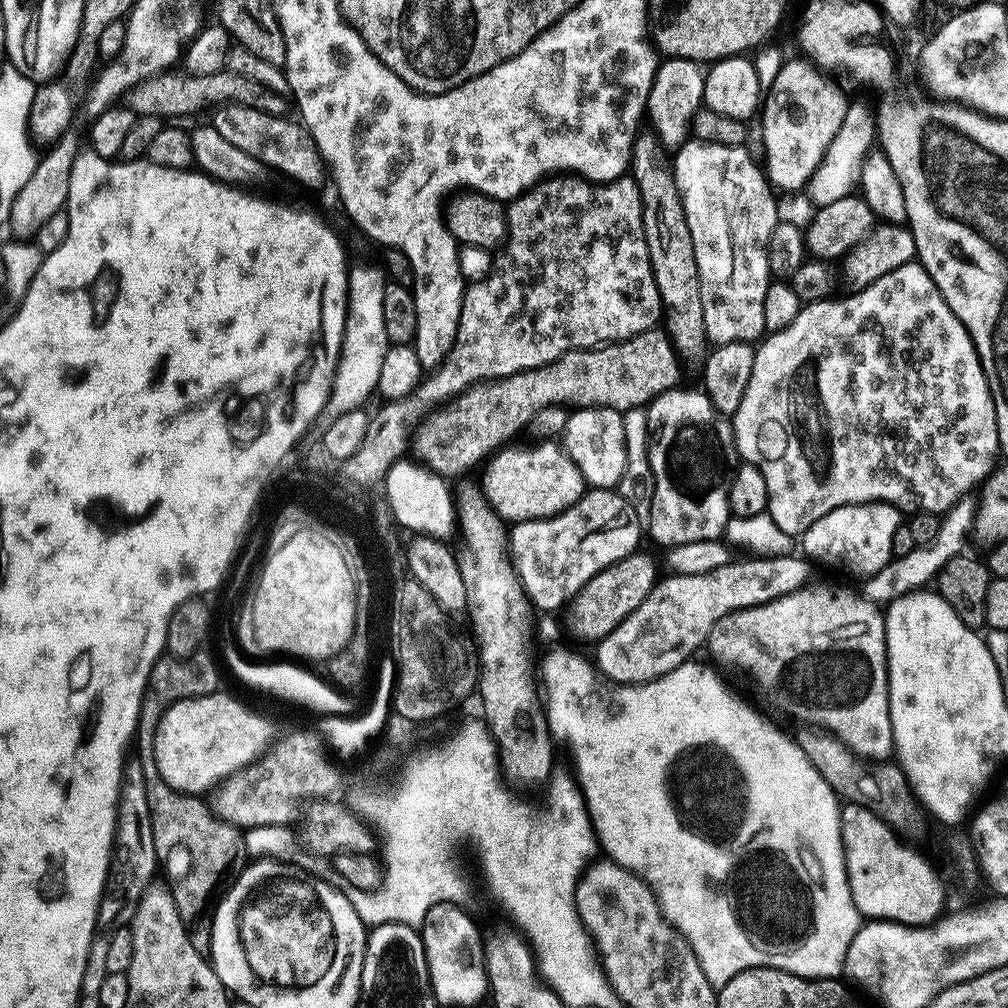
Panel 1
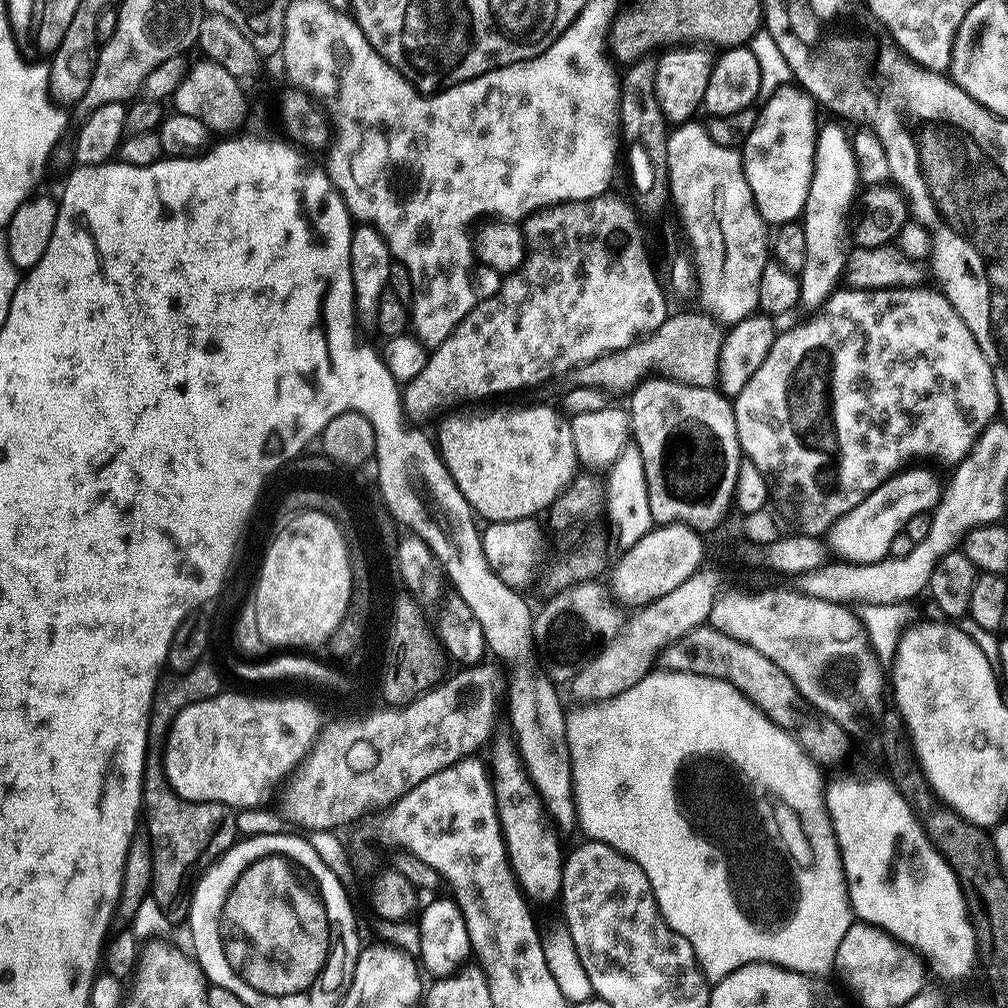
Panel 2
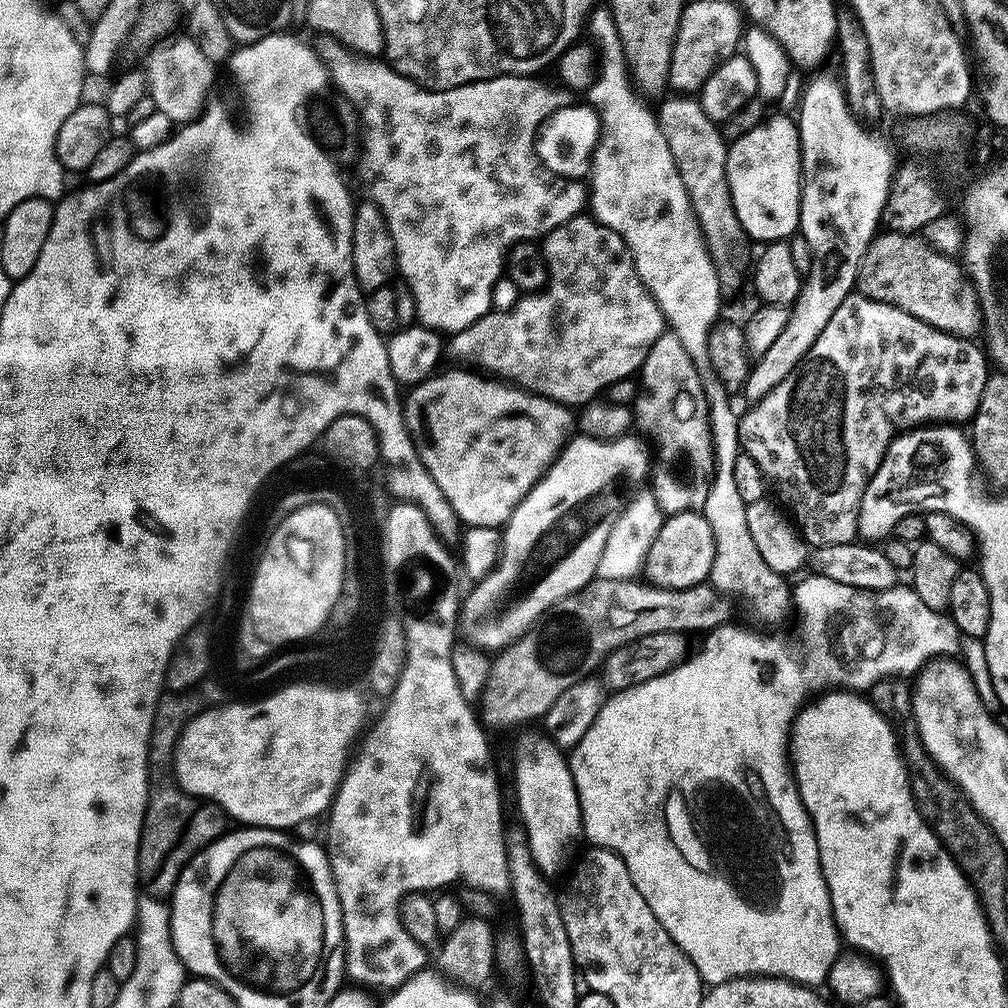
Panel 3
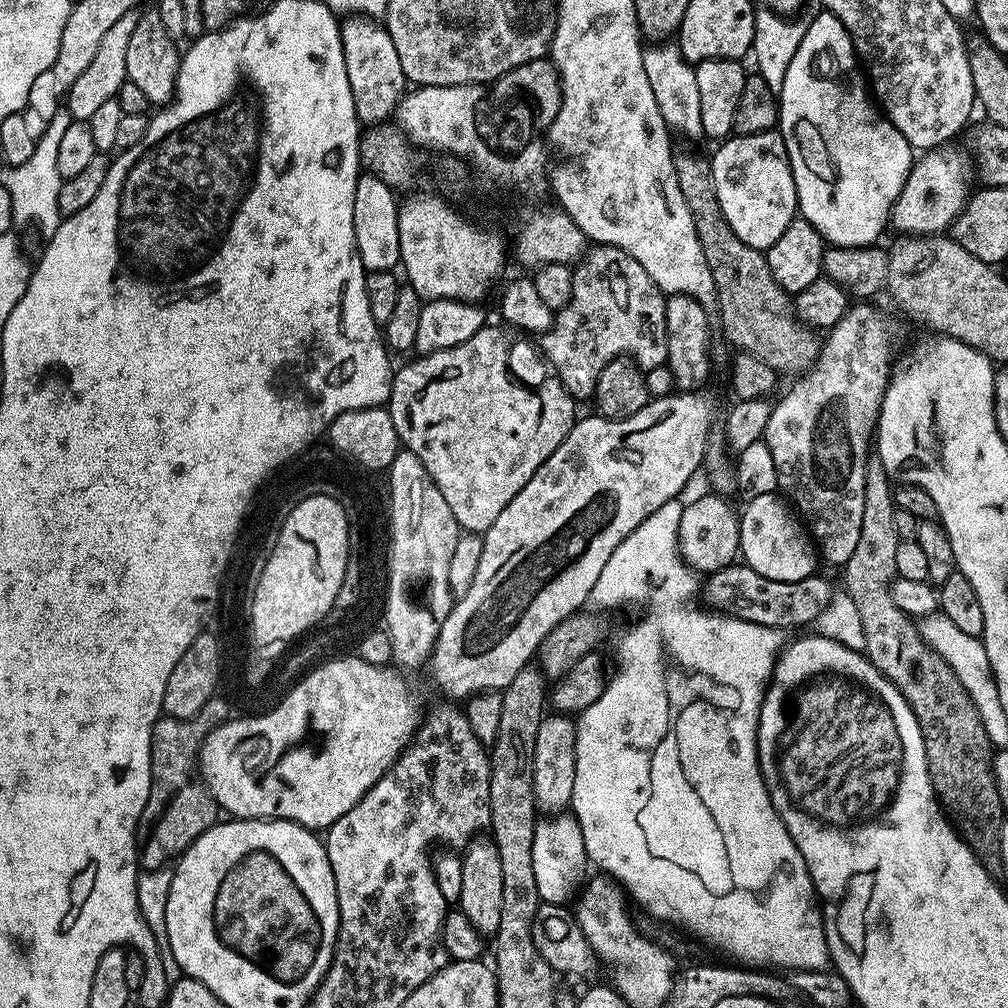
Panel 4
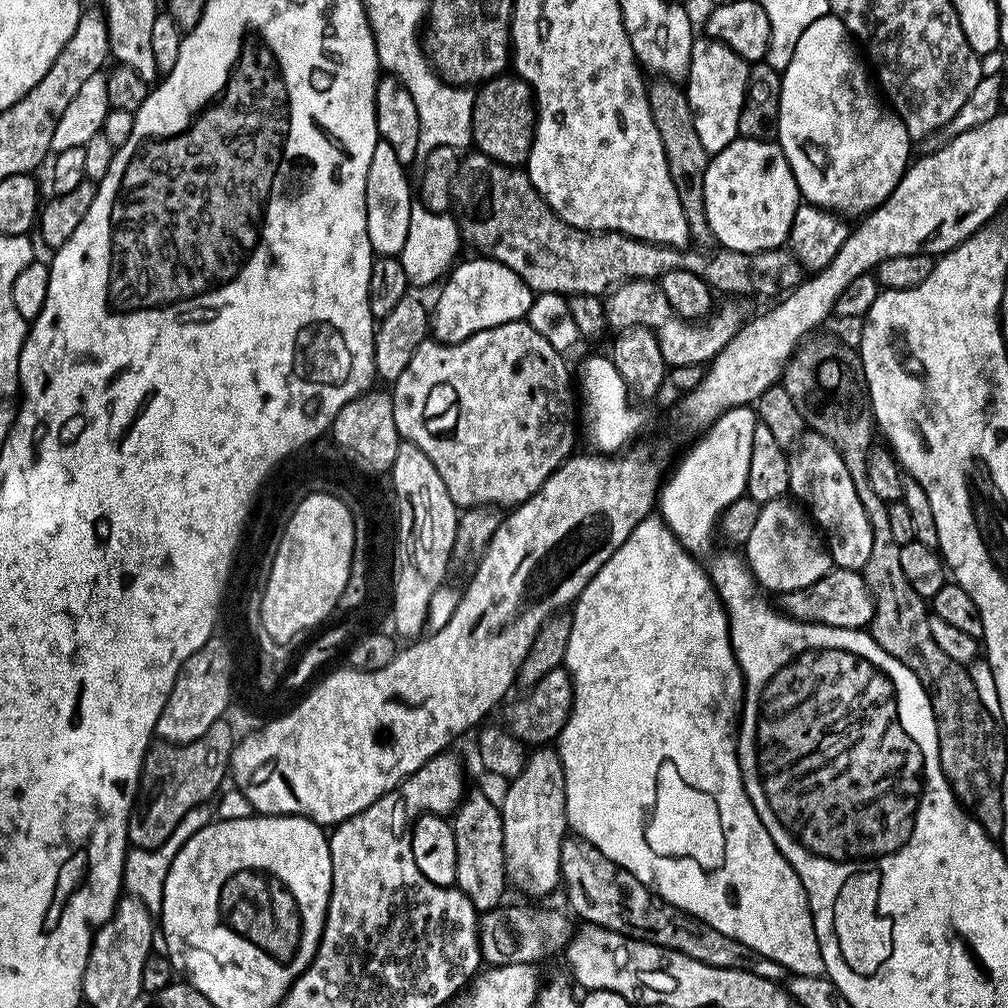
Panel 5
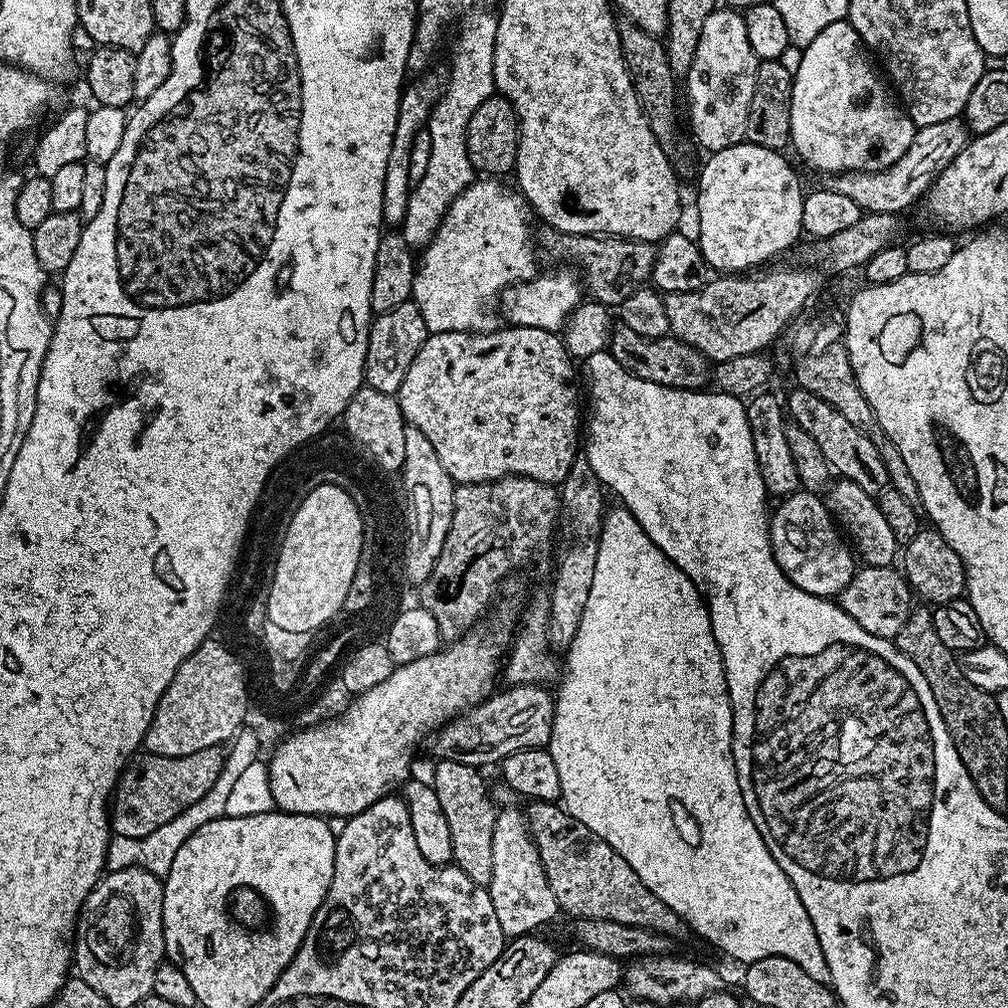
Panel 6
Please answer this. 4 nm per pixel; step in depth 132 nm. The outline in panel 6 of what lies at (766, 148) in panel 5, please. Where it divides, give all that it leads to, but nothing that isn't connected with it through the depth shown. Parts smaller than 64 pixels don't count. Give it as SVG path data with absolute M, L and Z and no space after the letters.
M745 142L730 146L726 150L718 150L707 157L708 161L705 162L704 169L700 172L700 193L696 196L696 216L700 219L698 243L709 269L715 270L720 274L744 274L749 270L759 269L756 268L759 264L764 264L771 256L776 256L779 252L786 251L799 236L802 236L802 206L804 205L806 192L805 189L800 189L800 180L796 177L796 172L792 169L791 162L784 155L783 151L775 152L766 146Z

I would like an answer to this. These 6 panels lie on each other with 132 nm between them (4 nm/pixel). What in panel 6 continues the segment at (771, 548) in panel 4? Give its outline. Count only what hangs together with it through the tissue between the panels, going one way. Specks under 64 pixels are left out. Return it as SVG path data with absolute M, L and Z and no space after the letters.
M801 490L783 497L777 504L780 505L777 508L775 505L768 523L772 557L794 586L815 596L839 597L856 575L858 560L849 541L832 519L827 503L817 493Z

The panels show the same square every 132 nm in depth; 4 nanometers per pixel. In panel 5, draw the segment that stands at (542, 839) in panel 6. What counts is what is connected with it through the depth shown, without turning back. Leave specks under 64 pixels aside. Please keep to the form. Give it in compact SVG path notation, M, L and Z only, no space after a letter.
M572 834L565 839L560 855L560 878L562 892L568 904L581 917L581 921L609 928L616 933L626 934L636 940L649 941L676 953L686 954L695 961L705 962L719 969L747 970L777 982L787 979L788 971L773 959L759 956L737 939L719 934L706 922L667 904L652 889L647 888L634 874L622 870L602 850L590 846L581 836Z

